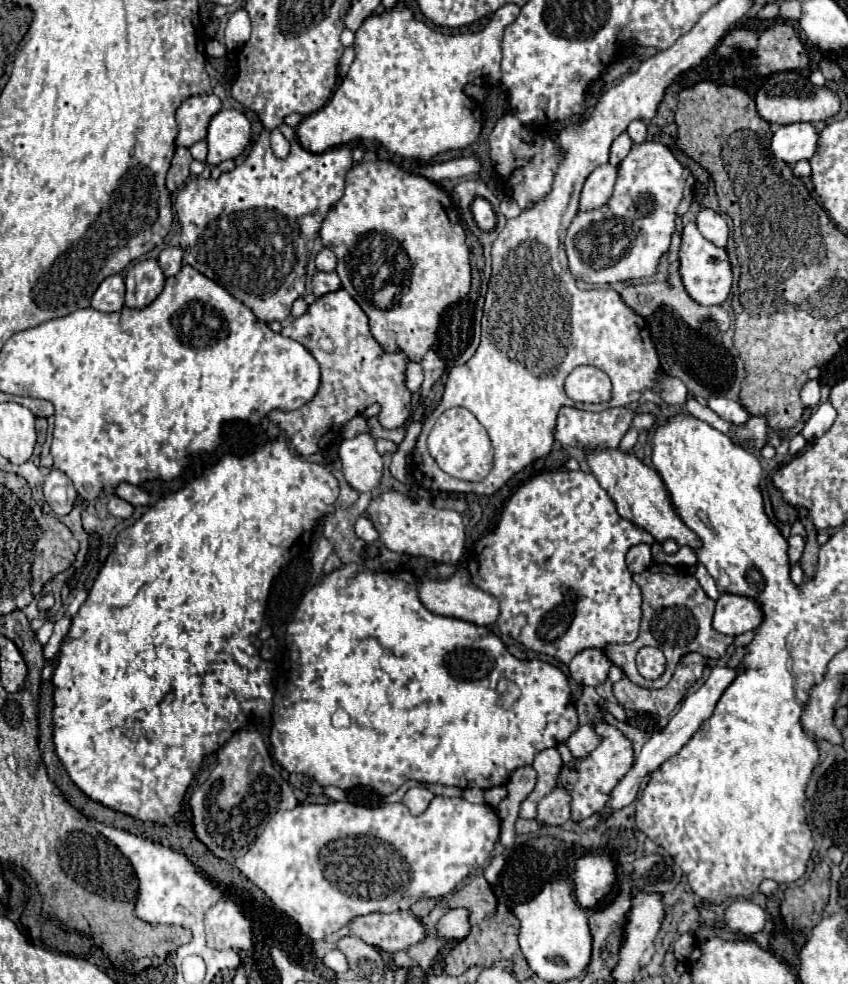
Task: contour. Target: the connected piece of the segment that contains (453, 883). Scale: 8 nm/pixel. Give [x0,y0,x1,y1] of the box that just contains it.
[235,796,499,942]

